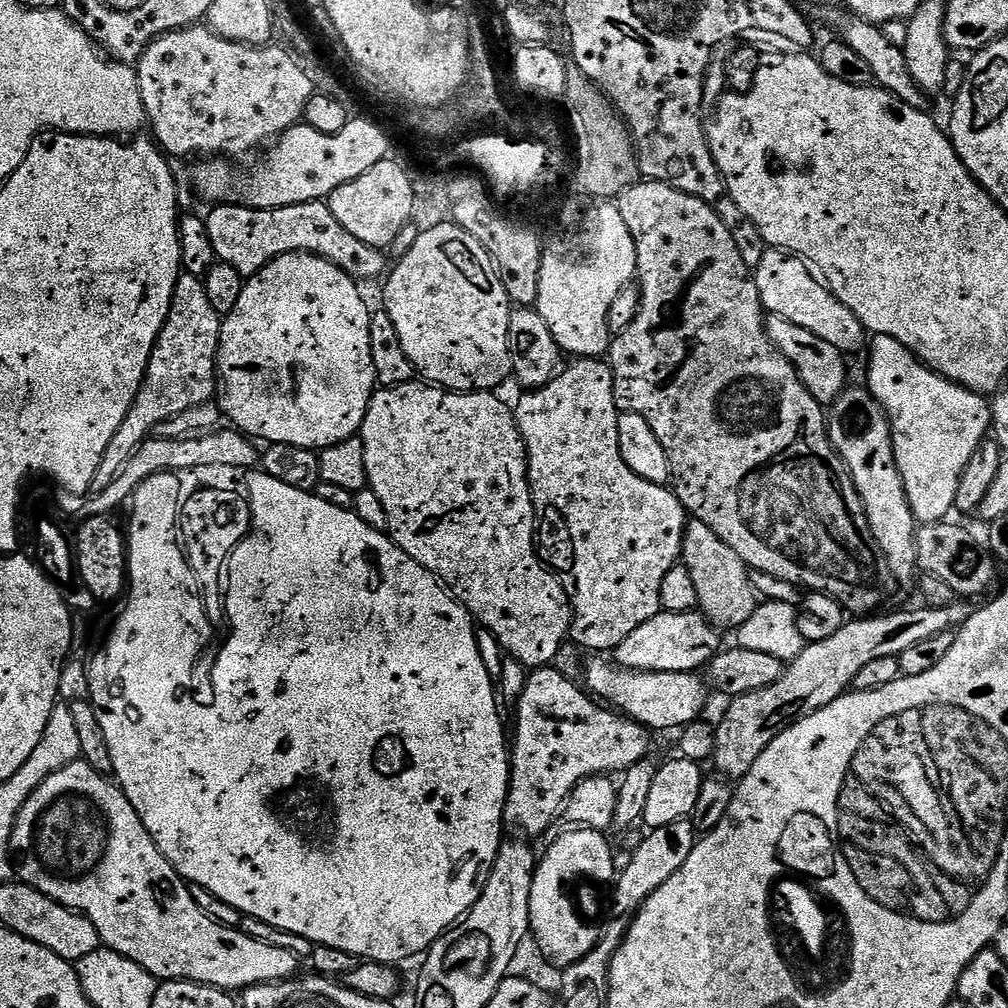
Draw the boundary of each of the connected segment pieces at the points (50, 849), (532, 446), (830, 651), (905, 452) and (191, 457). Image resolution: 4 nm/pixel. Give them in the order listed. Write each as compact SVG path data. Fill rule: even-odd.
M77 762L58 770L58 774L50 774L34 794L28 796L28 801L22 806L22 810L16 819L16 825L12 828L12 850L15 863L18 865L18 876L25 884L29 884L34 890L46 894L54 902L58 902L63 908L70 908L73 912L79 912L94 926L100 935L101 945L105 948L113 948L118 954L138 962L157 981L165 980L189 980L195 984L209 984L215 988L225 990L243 990L253 988L255 984L275 984L281 980L291 980L297 975L296 964L298 957L290 954L290 950L278 950L278 946L266 946L266 942L258 942L246 934L242 934L239 928L227 928L218 922L214 922L202 910L198 910L198 902L190 898L190 887L184 879L170 866L170 862L158 850L158 846L150 838L146 826L142 826L142 818L130 806L126 794L120 789L120 785L113 782L105 773L94 770L89 764Z
M576 358L561 371L554 382L535 390L523 393L517 404L514 404L516 425L520 428L520 436L528 450L528 485L532 491L532 504L538 513L538 548L546 561L547 567L560 577L560 584L568 591L568 601L572 604L572 627L570 629L571 643L577 649L589 648L592 654L608 654L619 644L626 642L626 637L638 630L642 622L657 616L660 607L660 591L662 578L666 578L666 570L678 563L684 550L684 525L686 513L682 502L676 497L671 487L654 482L646 482L646 478L638 478L626 462L622 462L622 450L618 450L618 418L620 412L614 402L614 382L611 367L600 358Z
M955 602L942 609L932 609L925 606L918 608L908 608L905 612L892 612L889 616L880 616L881 614L872 614L867 618L852 618L845 622L836 634L824 641L814 641L809 643L798 654L798 658L791 661L781 671L778 682L766 686L762 690L754 690L745 696L737 696L731 701L732 704L724 712L724 717L718 720L716 724L716 745L712 760L716 768L724 776L733 776L733 781L738 782L758 762L758 754L778 738L782 730L786 730L794 721L801 716L809 716L822 706L834 702L845 692L852 688L854 678L862 666L867 666L869 662L874 662L874 658L886 658L887 656L900 657L902 650L907 650L909 646L914 646L926 638L934 638L934 634L943 632L952 632L959 629L961 625L971 619L974 608L968 602Z
M873 335L870 340L872 353L868 356L868 381L866 387L872 397L884 407L888 421L892 427L892 445L894 446L894 462L900 471L900 477L906 490L906 498L910 502L910 510L916 515L921 525L943 521L953 511L958 494L958 482L962 478L962 470L966 470L966 462L974 458L974 450L989 435L992 427L992 410L989 401L979 392L972 392L947 380L931 370L918 369L916 354L902 342L889 336Z
M216 430L211 434L193 434L173 440L162 437L145 440L138 446L136 453L120 467L119 474L112 479L110 486L106 486L106 490L102 490L86 500L84 512L88 514L112 514L112 511L123 500L124 503L131 501L139 484L146 482L146 478L159 472L185 474L184 472L190 471L191 468L212 468L215 464L220 468L252 470L261 463L261 453L258 450L256 453L257 445L243 432L239 430L222 431Z

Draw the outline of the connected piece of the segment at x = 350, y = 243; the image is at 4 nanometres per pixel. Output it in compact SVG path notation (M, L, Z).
M311 200L281 208L248 208L244 204L218 204L211 210L213 212L207 213L206 219L210 230L210 242L216 252L217 261L229 264L243 278L258 274L271 260L291 252L309 252L320 256L326 262L341 268L351 280L357 282L376 280L380 275L381 279L390 264L389 257L381 249L366 246L366 242L354 238L354 234L350 234L350 230L346 230L346 226L342 226L342 222L338 222L338 218L334 218L334 214L323 200Z

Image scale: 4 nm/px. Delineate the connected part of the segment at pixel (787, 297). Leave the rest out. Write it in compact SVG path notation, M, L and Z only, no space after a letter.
M768 248L762 254L762 262L758 262L754 275L765 313L794 322L794 326L802 326L802 330L810 330L810 334L818 334L818 338L830 342L830 346L838 346L838 350L845 354L858 351L863 344L865 347L864 325L849 308L842 306L839 298L817 279L813 269L799 256L783 252L781 248Z

